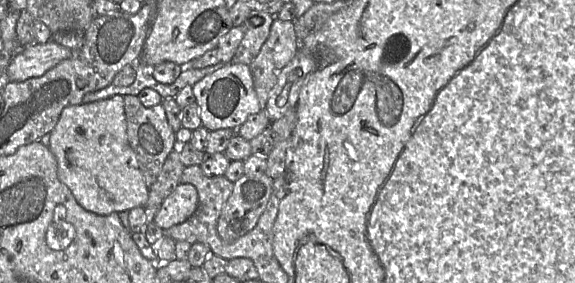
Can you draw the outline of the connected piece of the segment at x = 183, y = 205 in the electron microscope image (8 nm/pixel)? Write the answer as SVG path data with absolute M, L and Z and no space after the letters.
M179 184L176 189L162 202L154 218L162 230L181 224L189 219L198 205L198 193L190 184Z

